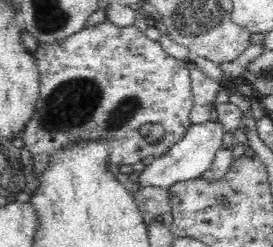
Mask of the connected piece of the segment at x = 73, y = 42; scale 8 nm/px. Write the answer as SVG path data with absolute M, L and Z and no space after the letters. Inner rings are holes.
M105 21L83 29L81 33L67 37L61 43L46 45L38 43L32 53L39 70L39 99L35 103L33 117L22 129L23 145L31 153L35 177L41 177L49 167L53 155L73 142L104 139L110 147L106 163L125 165L129 169L144 157L159 157L192 126L190 112L194 107L194 96L188 67L183 60L163 51L160 41L150 41L146 33L137 27L118 27ZM145 123L158 123L164 127L164 136L157 143L149 142L140 127Z

